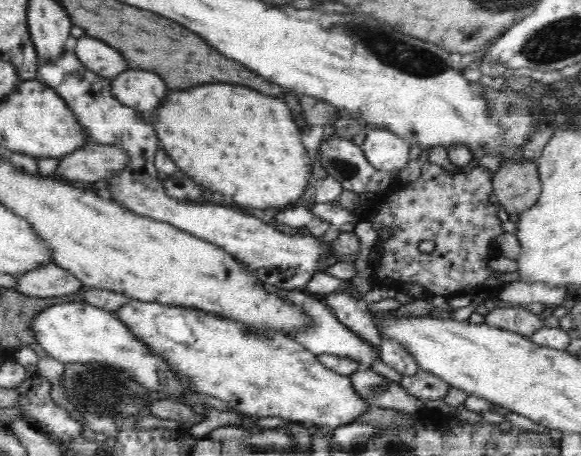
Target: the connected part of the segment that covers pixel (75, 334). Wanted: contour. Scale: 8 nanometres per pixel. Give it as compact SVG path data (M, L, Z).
M63 302L38 312L33 320L35 341L50 357L61 363L105 363L115 367L115 370L123 371L128 378L135 379L135 382L147 390L177 396L191 392L186 380L180 380L167 362L154 352L149 352L141 339L131 333L125 321L119 320L113 312L107 312L107 309L84 302Z

